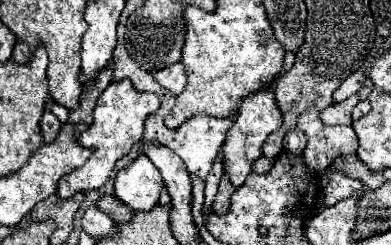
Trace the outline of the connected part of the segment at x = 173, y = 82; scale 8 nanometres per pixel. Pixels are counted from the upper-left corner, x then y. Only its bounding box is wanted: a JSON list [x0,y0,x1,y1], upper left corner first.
[156,62,186,94]

